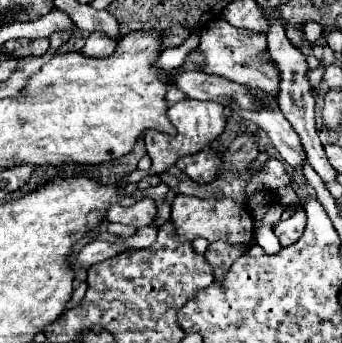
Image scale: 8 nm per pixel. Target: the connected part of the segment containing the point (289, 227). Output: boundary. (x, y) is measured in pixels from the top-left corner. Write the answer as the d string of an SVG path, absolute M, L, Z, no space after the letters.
M297 209L297 213L295 213L293 217L289 217L287 221L279 221L279 223L273 227L273 231L275 231L275 235L279 237L279 241L281 241L283 247L295 243L295 241L301 237L301 233L303 233L303 229L305 229L305 221L307 221L305 211L303 211L303 209Z

